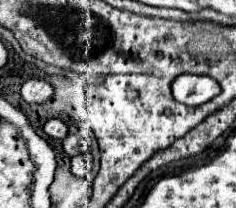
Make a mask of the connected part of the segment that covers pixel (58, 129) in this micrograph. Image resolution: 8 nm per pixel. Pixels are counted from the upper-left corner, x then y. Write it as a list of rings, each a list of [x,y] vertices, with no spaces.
[[[52,118],[52,120],[48,120],[48,122],[44,124],[44,132],[46,132],[50,138],[54,138],[54,140],[64,140],[66,134],[68,134],[68,128],[66,128],[66,124],[64,124],[62,120]]]

